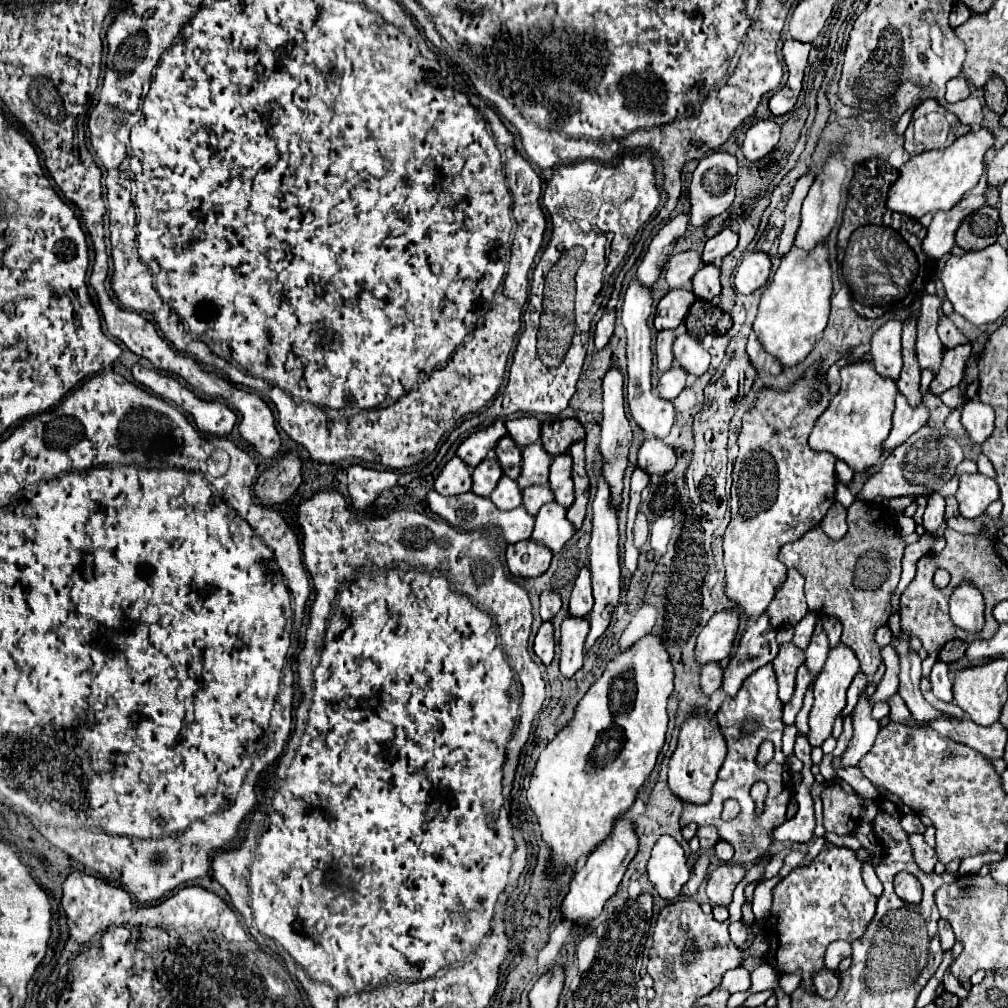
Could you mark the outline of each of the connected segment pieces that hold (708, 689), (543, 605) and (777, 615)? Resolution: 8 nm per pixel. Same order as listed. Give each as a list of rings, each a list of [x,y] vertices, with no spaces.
[[[710,662],[702,666],[700,672],[700,682],[702,682],[702,692],[706,696],[710,696],[712,692],[716,692],[722,686],[722,678],[724,678],[724,670],[720,668],[718,662]]]
[[[542,592],[540,594],[540,616],[542,620],[552,620],[556,616],[556,612],[560,610],[562,602],[560,602],[560,596],[558,592]]]
[[[788,570],[786,582],[782,584],[782,588],[776,592],[774,600],[768,606],[772,628],[796,626],[808,614],[802,588],[804,588],[802,576],[798,576],[798,572],[794,570]]]

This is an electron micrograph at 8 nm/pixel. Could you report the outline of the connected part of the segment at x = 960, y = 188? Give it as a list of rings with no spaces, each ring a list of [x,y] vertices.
[[[972,130],[954,140],[952,146],[944,150],[928,150],[910,158],[900,170],[900,178],[888,192],[886,206],[892,212],[900,212],[912,218],[922,218],[928,212],[950,210],[966,192],[970,192],[984,174],[984,154],[992,148],[994,136],[990,130]]]

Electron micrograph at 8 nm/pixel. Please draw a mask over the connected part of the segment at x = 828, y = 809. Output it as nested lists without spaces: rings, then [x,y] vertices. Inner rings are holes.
[[[834,784],[826,786],[822,792],[822,802],[826,832],[852,834],[860,816],[860,798],[846,794],[840,784]]]

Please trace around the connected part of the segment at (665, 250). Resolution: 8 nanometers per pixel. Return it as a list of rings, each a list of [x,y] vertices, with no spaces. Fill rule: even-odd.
[[[678,214],[666,226],[662,226],[658,230],[658,234],[652,238],[648,252],[644,254],[644,258],[638,266],[638,272],[636,272],[636,280],[644,288],[652,288],[652,284],[658,280],[662,266],[666,264],[668,256],[674,250],[674,244],[678,242],[678,238],[682,238],[686,234],[686,226],[688,226],[688,216]]]

